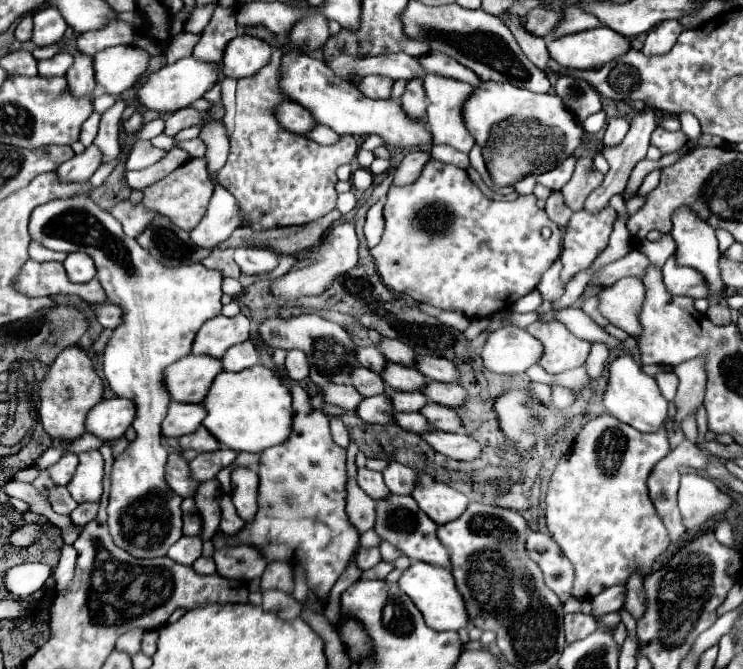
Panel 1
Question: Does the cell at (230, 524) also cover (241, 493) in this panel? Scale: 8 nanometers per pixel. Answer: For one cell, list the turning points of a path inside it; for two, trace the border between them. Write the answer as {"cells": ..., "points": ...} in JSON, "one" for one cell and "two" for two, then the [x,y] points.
{"cells":"two","points":[[231,496],[237,514],[246,523]]}

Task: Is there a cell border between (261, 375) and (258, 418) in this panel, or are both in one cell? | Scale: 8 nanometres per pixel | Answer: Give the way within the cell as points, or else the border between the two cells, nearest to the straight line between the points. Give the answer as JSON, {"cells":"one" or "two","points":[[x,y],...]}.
{"cells":"one","points":[[252,397]]}

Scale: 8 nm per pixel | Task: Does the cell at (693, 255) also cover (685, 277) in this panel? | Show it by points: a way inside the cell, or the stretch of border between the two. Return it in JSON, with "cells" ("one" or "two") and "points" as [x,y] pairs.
{"cells":"two","points":[[674,255],[680,265],[695,268],[695,270],[703,274],[710,286],[710,297],[708,299]]}

